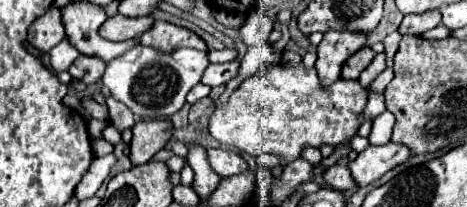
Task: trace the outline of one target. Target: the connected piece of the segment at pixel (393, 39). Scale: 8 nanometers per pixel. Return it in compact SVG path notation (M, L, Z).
M398 31L386 35L386 39L384 39L384 47L386 47L384 53L386 53L386 65L388 65L388 67L392 67L392 61L394 61L394 55L396 55L396 51L398 51L400 39L402 39L402 35L400 35Z

